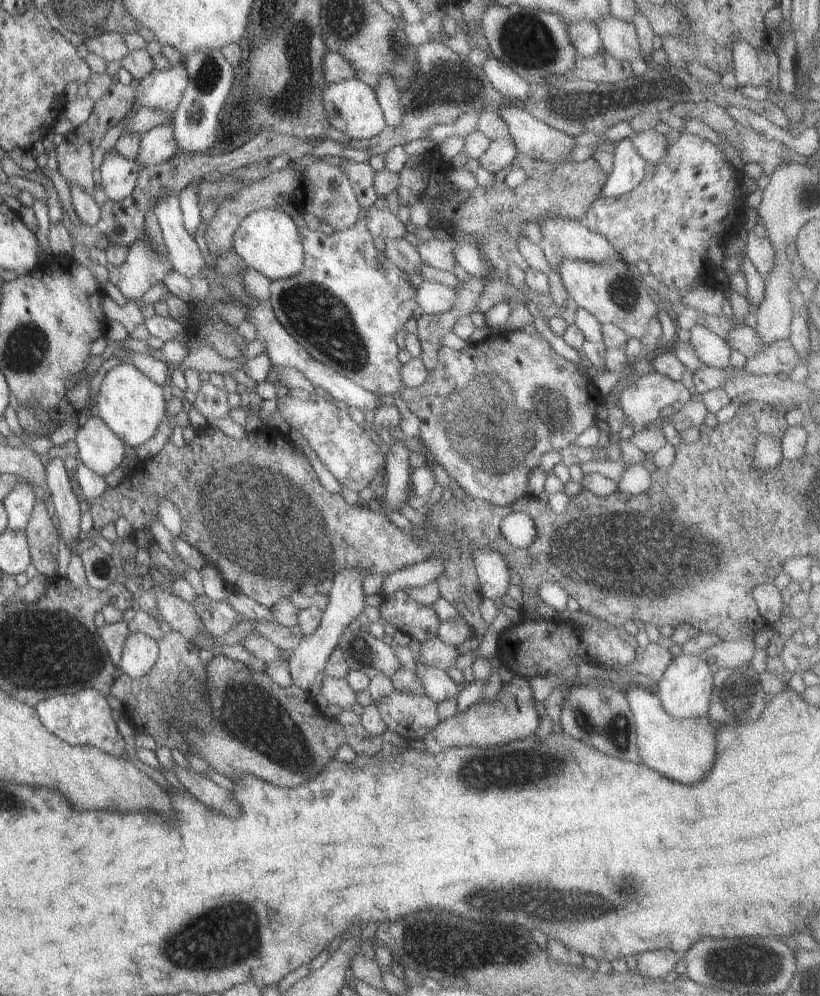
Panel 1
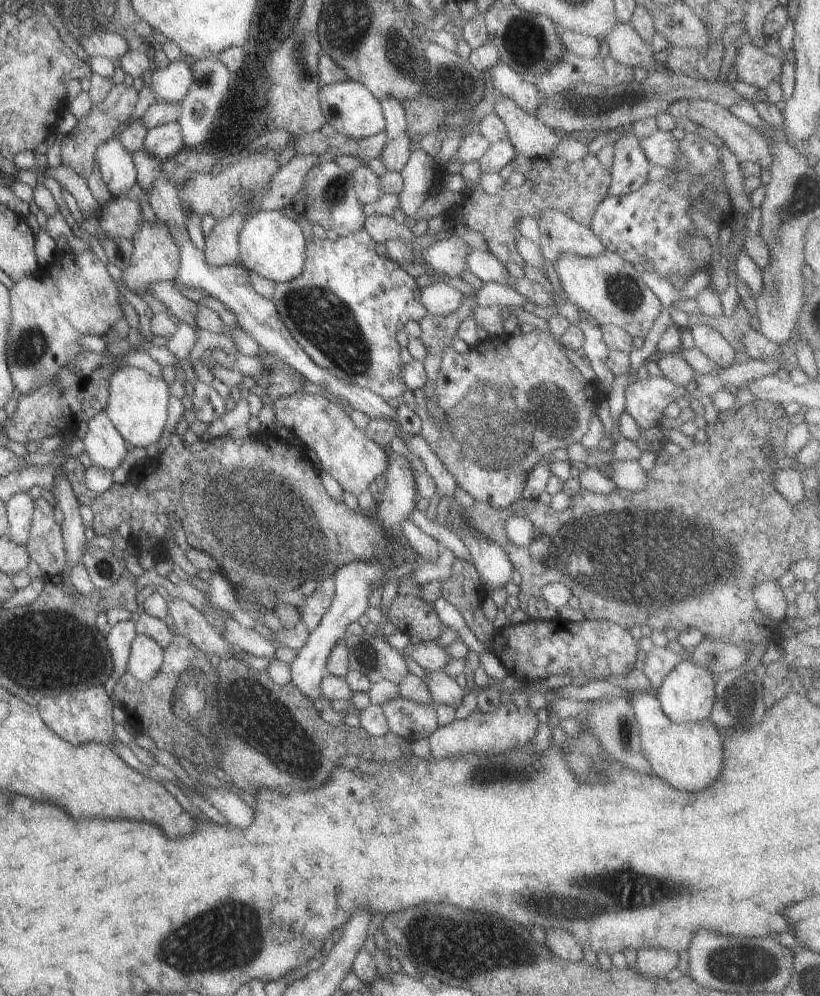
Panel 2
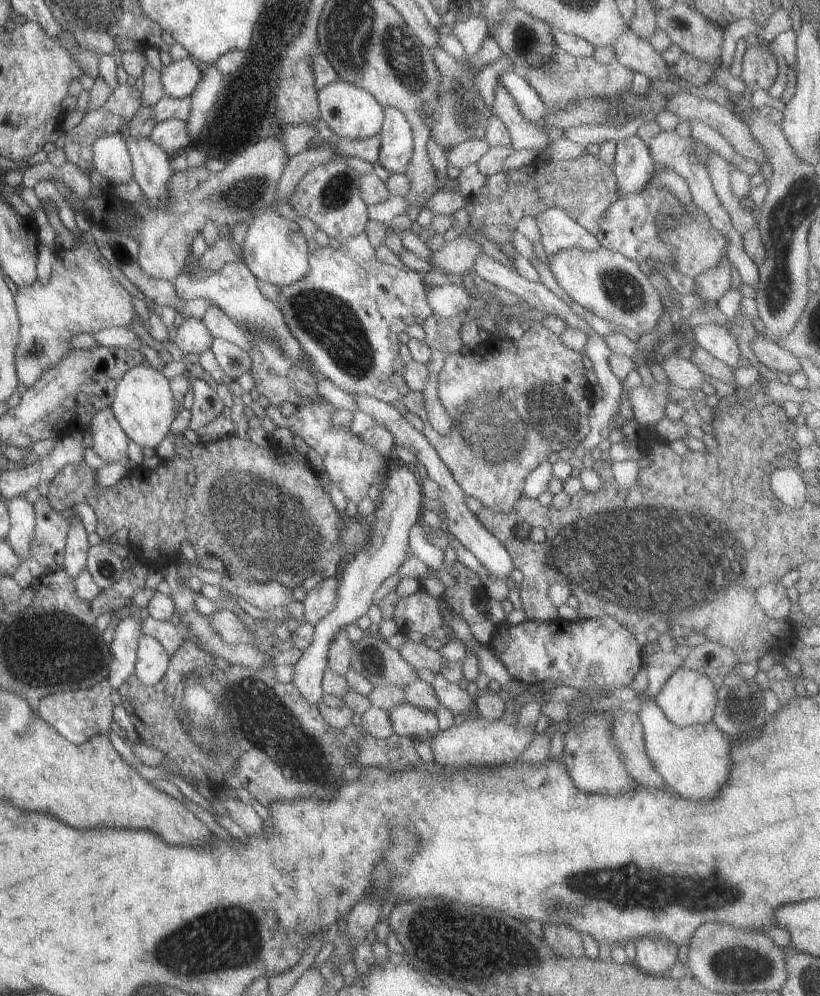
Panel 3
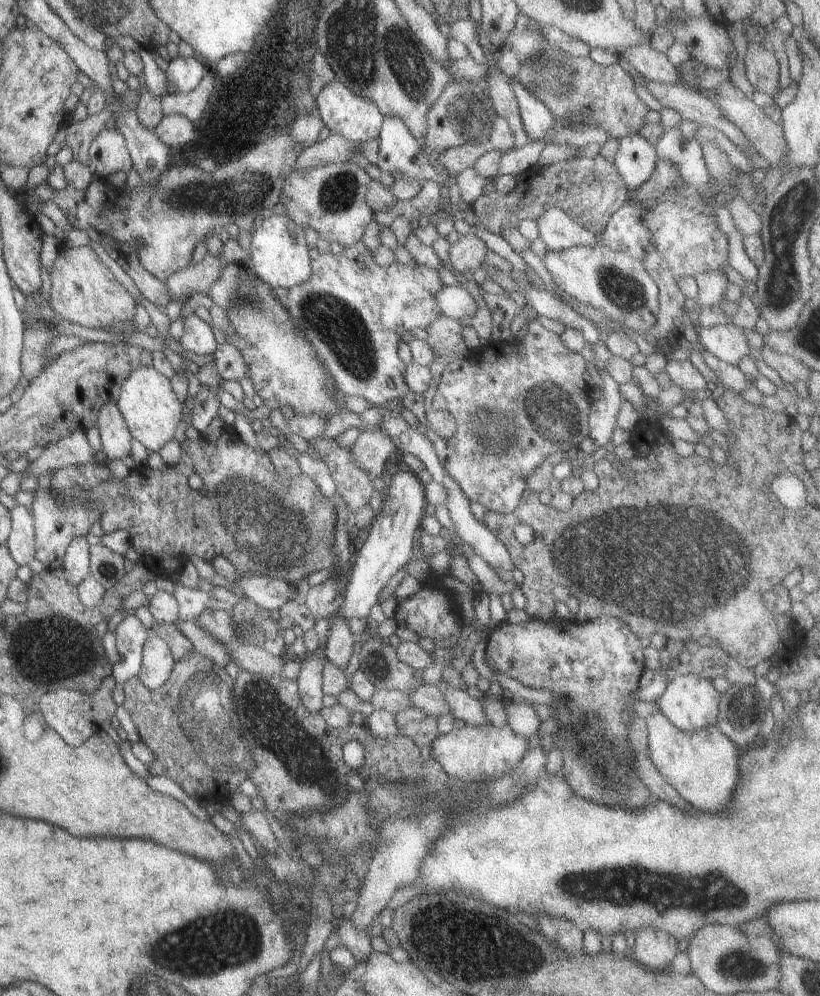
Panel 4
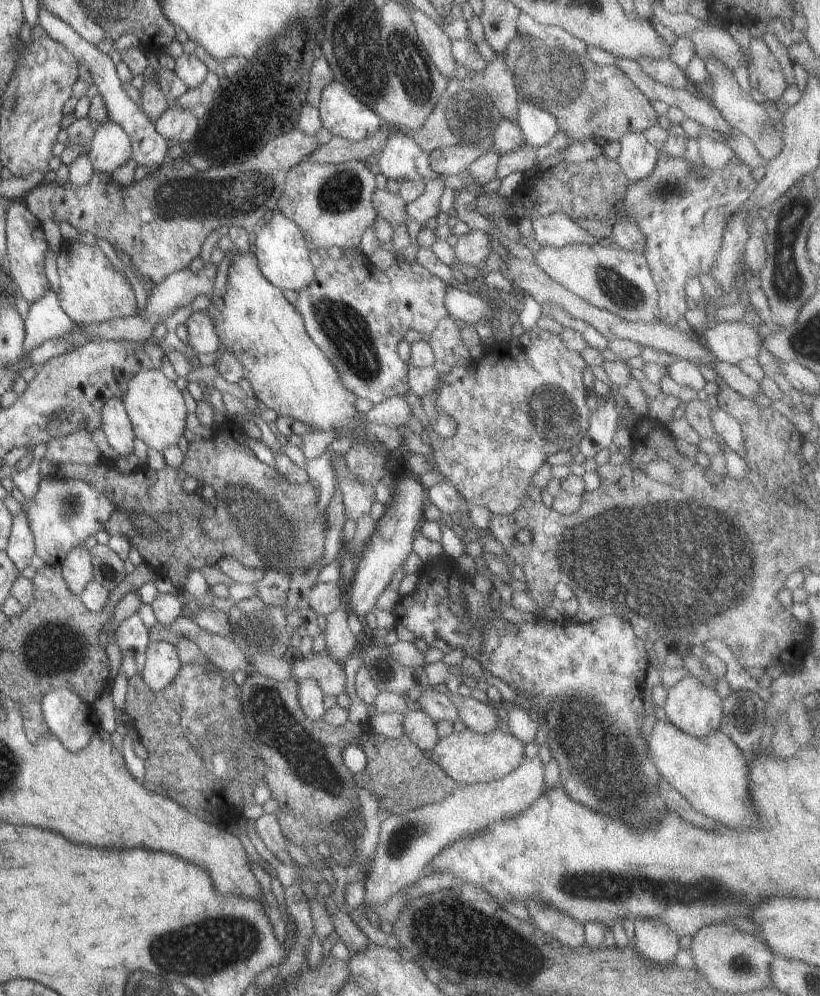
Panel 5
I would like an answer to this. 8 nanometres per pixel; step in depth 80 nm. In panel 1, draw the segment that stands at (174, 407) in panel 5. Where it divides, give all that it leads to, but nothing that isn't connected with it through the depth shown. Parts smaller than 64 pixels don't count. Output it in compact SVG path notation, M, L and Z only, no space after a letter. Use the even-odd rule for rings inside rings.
M130 364L107 366L99 392L92 401L92 414L97 415L123 444L135 447L155 434L159 422L167 415L162 385L151 382L139 369Z

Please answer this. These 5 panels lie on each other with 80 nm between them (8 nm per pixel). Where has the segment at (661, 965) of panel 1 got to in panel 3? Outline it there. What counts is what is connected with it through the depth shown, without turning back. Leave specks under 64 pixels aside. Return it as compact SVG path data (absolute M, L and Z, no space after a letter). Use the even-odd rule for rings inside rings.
M643 936L634 944L635 956L631 964L639 972L649 974L649 976L666 975L677 960L677 948L667 940Z

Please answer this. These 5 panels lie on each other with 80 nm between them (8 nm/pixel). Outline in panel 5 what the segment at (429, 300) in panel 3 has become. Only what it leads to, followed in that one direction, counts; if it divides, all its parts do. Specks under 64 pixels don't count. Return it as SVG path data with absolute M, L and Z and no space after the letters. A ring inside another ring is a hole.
M447 285L443 296L443 308L454 320L462 320L465 325L475 325L483 321L491 322L493 314L489 304L475 294L473 289L462 291Z

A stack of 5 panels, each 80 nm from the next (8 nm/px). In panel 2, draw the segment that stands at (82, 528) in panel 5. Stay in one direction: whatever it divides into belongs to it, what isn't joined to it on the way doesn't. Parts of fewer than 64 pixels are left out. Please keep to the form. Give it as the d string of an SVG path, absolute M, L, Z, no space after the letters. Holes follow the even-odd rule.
M41 496L33 501L29 538L25 544L29 560L39 566L43 577L64 572L66 568L62 534L53 519L52 508Z

